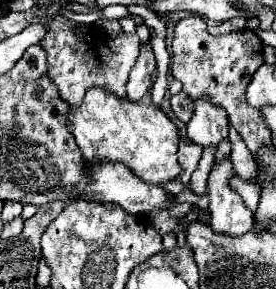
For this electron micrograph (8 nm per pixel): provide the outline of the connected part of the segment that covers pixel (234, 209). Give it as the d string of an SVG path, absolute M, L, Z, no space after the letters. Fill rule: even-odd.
M231 157L217 161L209 173L207 195L211 227L225 235L243 235L253 229L253 213L247 209L239 193L229 187L231 177L235 177Z

